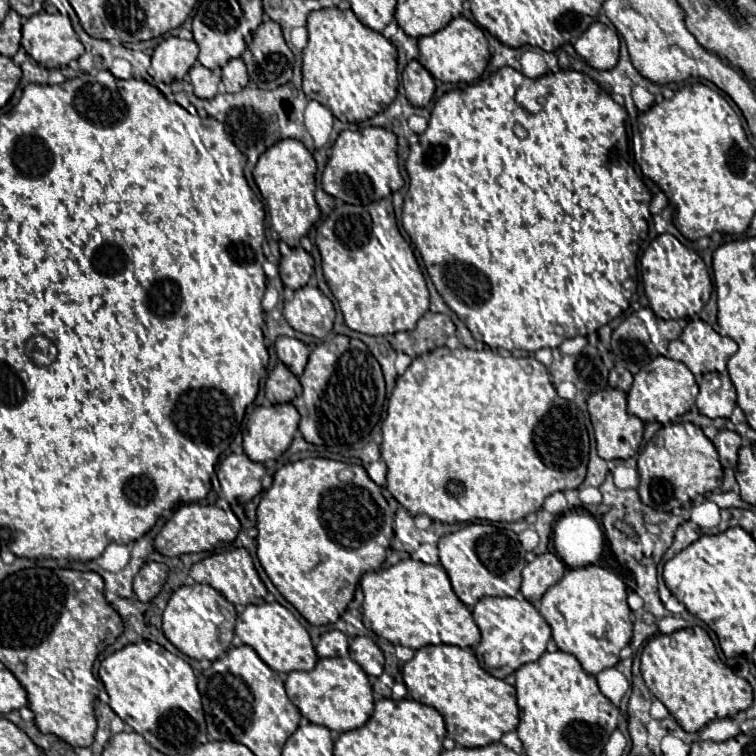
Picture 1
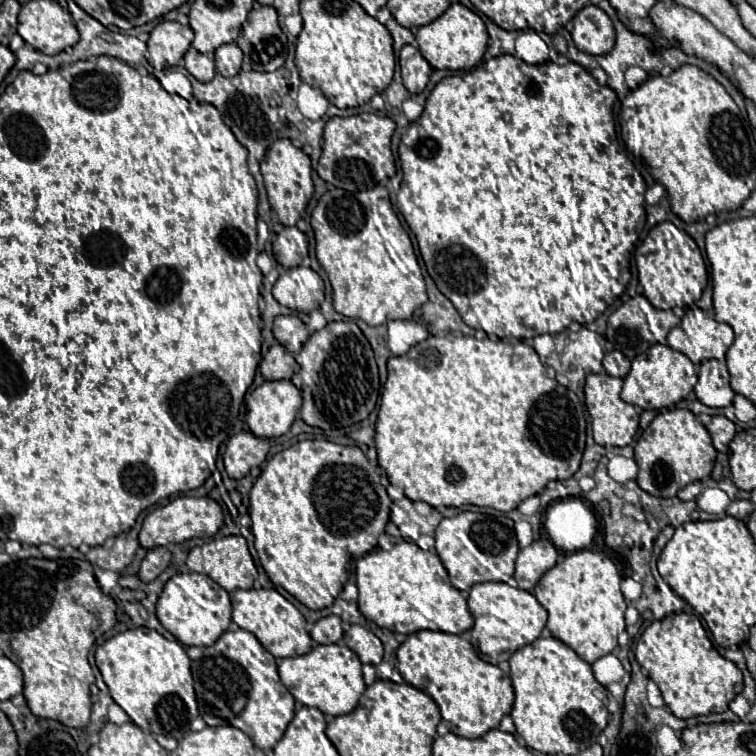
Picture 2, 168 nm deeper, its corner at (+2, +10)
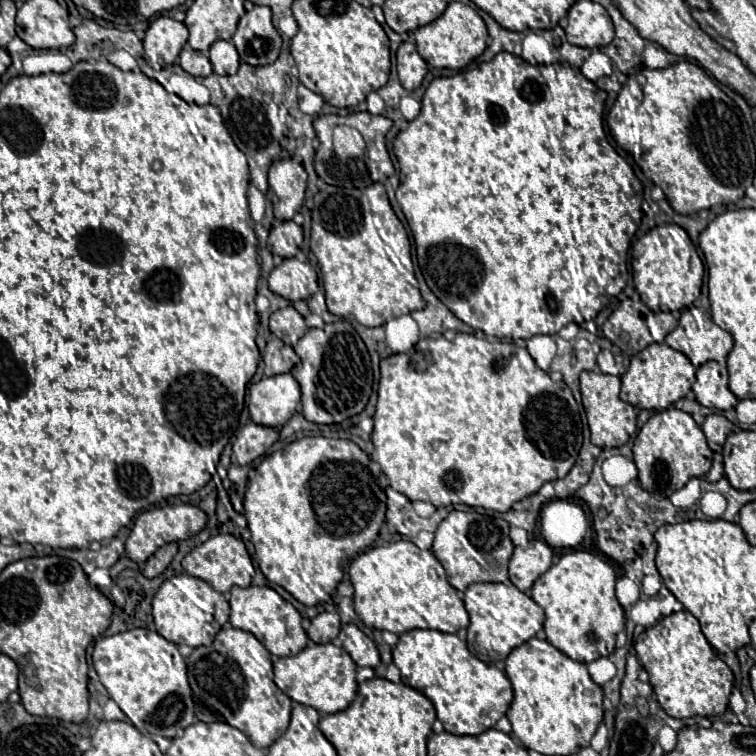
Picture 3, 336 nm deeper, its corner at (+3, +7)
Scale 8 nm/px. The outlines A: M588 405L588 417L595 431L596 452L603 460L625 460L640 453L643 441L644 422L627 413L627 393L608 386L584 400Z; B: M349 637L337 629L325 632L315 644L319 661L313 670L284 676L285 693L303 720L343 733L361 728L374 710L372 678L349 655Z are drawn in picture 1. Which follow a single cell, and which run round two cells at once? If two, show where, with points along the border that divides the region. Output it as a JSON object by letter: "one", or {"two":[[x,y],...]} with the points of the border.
{"A":"one","B":{"two":[[349,657],[330,656],[319,659]]}}

